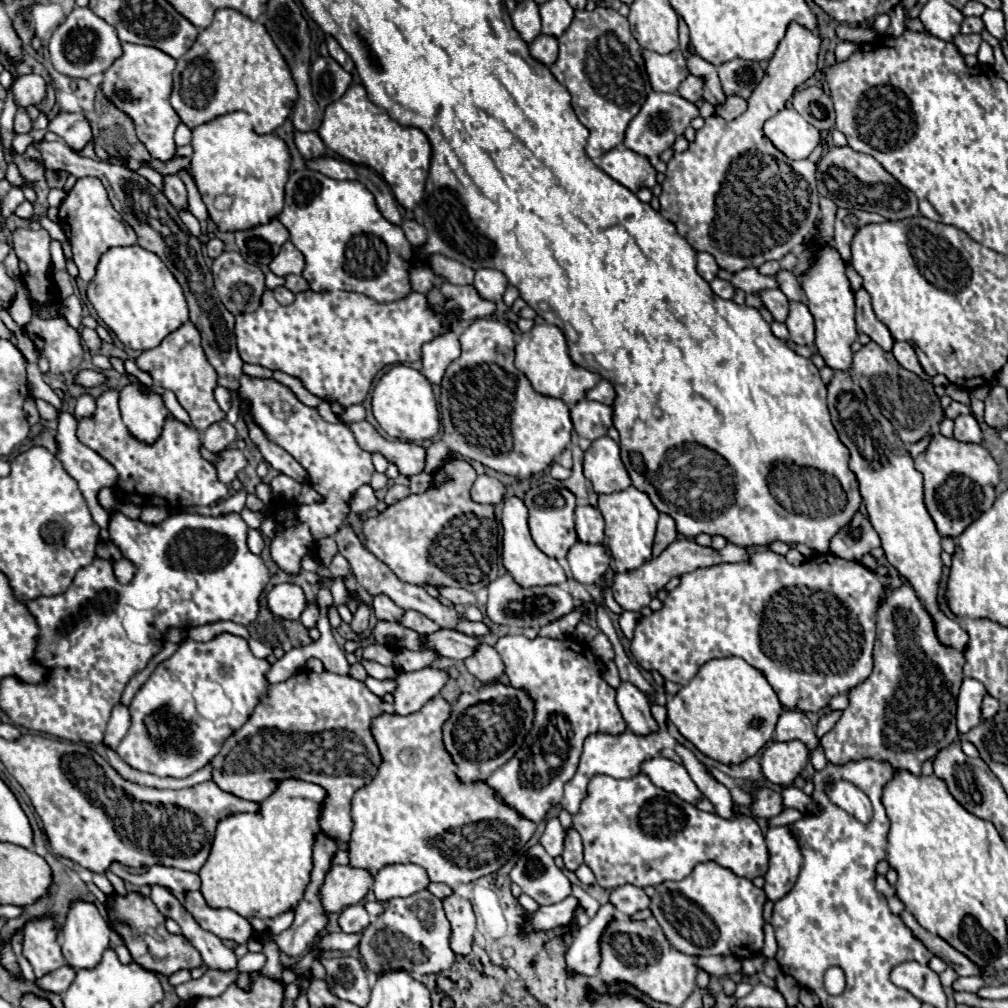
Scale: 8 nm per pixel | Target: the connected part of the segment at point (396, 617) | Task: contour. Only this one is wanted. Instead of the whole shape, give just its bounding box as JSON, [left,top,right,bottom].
[372,594,404,624]

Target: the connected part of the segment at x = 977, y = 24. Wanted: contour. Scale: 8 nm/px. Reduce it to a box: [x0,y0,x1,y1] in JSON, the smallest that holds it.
[962,16,984,34]

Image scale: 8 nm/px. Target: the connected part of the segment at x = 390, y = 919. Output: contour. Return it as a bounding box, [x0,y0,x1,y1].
[358,890,454,976]

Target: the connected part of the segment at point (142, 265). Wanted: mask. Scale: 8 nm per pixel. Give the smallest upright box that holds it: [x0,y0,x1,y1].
[86,244,188,352]

